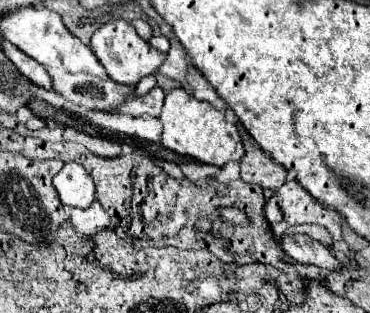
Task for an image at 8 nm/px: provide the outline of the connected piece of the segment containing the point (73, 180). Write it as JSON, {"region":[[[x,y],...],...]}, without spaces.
{"region":[[[66,163],[62,171],[58,171],[52,179],[54,189],[58,191],[58,197],[62,205],[70,207],[88,207],[94,201],[94,181],[86,173],[86,169],[80,163]]]}

